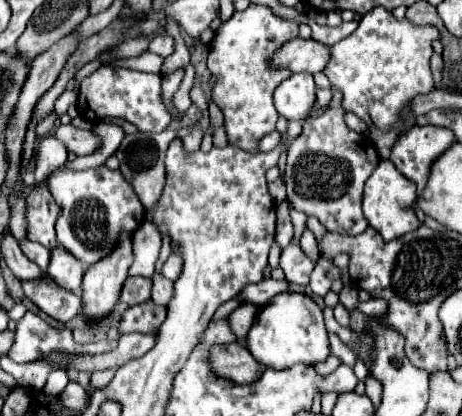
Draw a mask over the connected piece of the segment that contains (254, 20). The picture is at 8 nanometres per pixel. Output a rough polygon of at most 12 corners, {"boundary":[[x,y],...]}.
{"boundary":[[268,5],[236,11],[212,39],[212,99],[228,143],[258,153],[276,129],[266,59],[298,35]]}

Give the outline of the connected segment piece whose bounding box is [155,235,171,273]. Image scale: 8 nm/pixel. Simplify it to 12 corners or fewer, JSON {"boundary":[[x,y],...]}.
{"boundary":[[161,235],[162,246],[155,265],[160,273],[171,253],[171,239]]}

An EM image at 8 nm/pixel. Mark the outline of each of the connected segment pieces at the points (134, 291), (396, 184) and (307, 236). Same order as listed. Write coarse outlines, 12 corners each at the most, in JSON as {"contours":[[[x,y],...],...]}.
{"contours":[[[128,277],[120,301],[128,305],[146,303],[152,279]],[[390,161],[364,185],[362,211],[384,241],[420,227],[416,185]],[[304,229],[300,247],[314,261],[320,255],[316,237],[310,229]]]}

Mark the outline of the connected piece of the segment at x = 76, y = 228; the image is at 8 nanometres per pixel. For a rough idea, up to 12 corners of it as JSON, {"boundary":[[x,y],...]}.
{"boundary":[[56,171],[58,243],[86,267],[144,207],[120,171]]}

